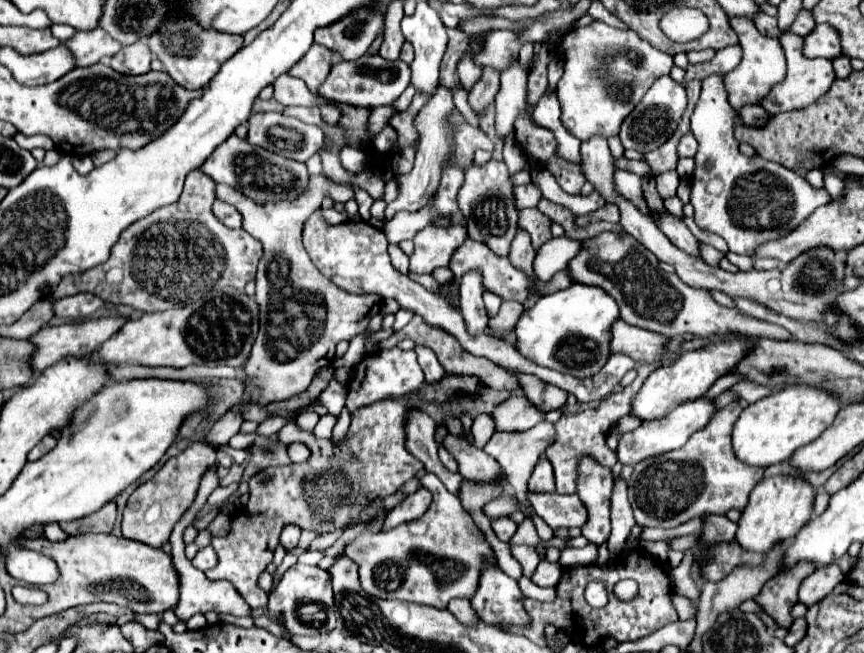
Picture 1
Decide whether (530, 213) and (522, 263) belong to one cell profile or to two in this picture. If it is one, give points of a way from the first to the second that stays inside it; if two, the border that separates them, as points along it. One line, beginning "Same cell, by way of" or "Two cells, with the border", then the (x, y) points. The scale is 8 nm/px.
Two cells, with the border (518, 225), (521, 226), (521, 228), (524, 229), (526, 233), (528, 233), (528, 235), (531, 235), (532, 243), (536, 251)

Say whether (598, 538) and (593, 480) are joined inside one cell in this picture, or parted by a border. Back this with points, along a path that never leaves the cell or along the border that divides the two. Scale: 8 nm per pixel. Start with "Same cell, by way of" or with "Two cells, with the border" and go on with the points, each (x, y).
Same cell, by way of (597, 536)

